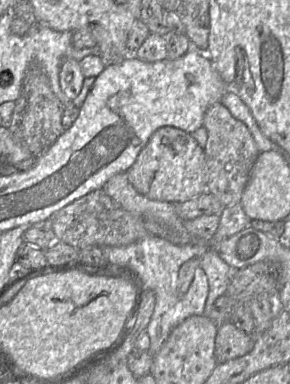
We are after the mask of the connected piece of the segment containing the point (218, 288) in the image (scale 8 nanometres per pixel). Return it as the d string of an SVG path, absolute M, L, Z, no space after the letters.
M208 249L200 263L208 277L209 293L203 315L209 317L215 300L226 293L233 270L214 249Z

